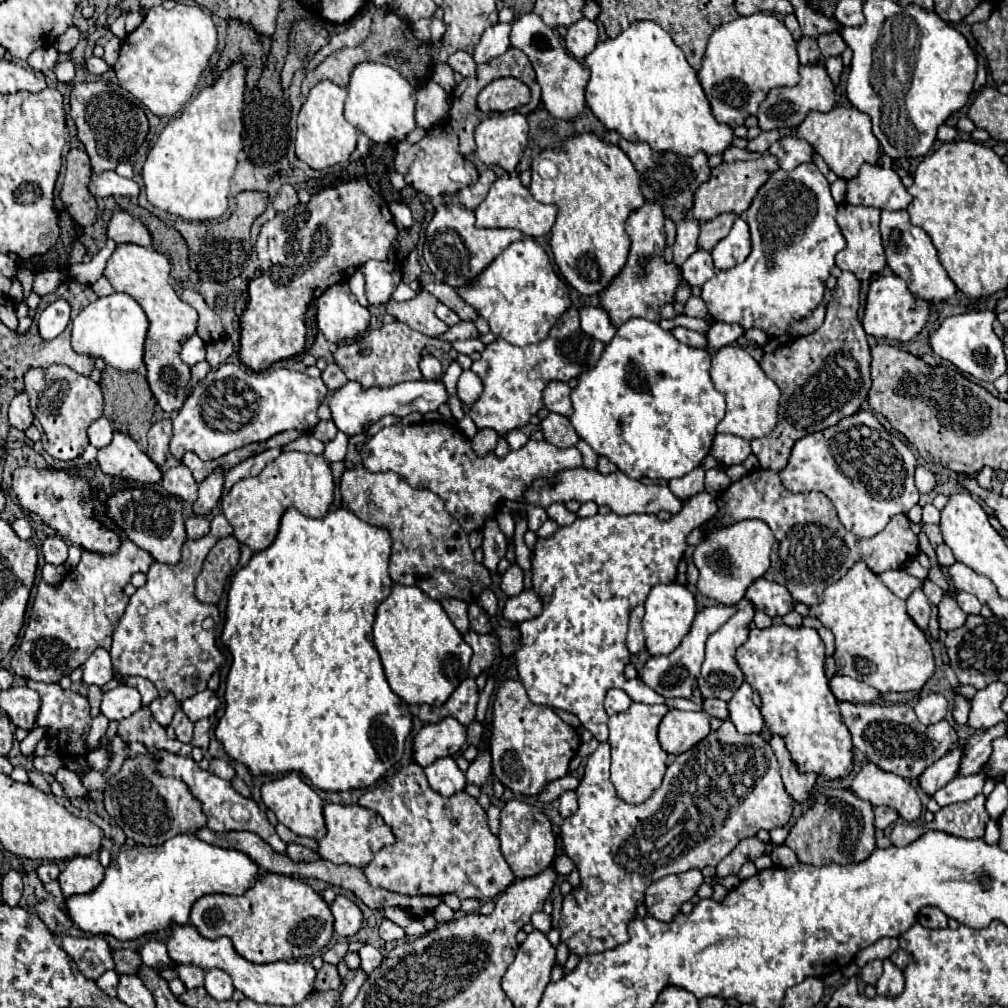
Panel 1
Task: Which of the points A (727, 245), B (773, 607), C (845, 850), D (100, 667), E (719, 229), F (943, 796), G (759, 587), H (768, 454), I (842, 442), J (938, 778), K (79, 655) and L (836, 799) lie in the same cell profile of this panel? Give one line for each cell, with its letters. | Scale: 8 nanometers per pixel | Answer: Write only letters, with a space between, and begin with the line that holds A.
A
B G
C L
D
E
F
H
I
J
K

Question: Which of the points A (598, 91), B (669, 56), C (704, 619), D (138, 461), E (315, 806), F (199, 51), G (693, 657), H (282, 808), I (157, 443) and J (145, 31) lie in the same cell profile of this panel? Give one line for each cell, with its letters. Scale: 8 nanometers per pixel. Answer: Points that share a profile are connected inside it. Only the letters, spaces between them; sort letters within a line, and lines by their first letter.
A B
C G
D
E H
F J
I

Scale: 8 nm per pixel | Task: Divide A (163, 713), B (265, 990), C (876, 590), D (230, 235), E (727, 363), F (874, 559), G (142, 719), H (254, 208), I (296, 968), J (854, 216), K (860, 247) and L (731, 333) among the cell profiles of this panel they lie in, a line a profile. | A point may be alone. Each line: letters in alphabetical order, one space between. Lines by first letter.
A
B I
C
D H
E
F
G
J K
L

